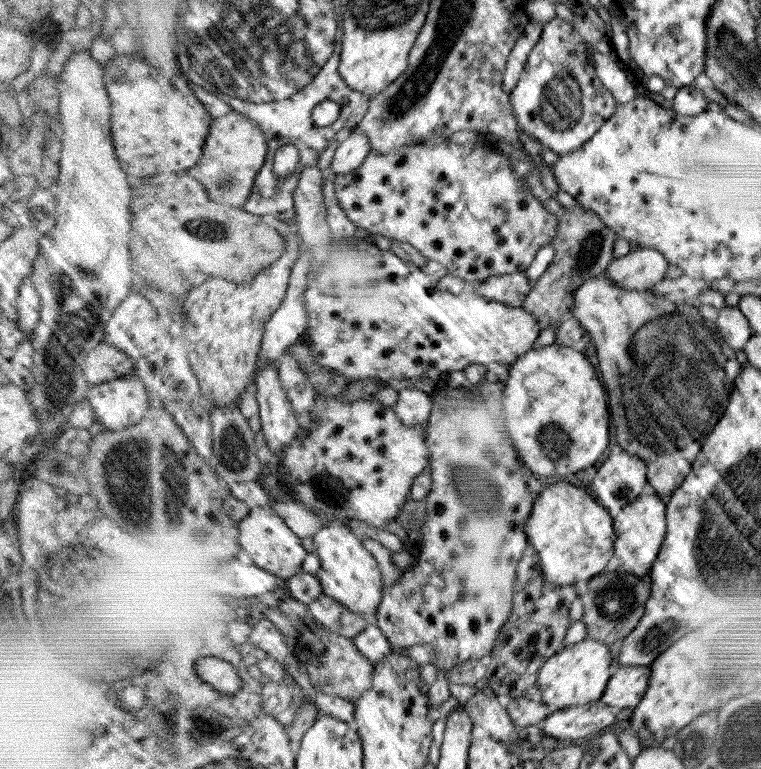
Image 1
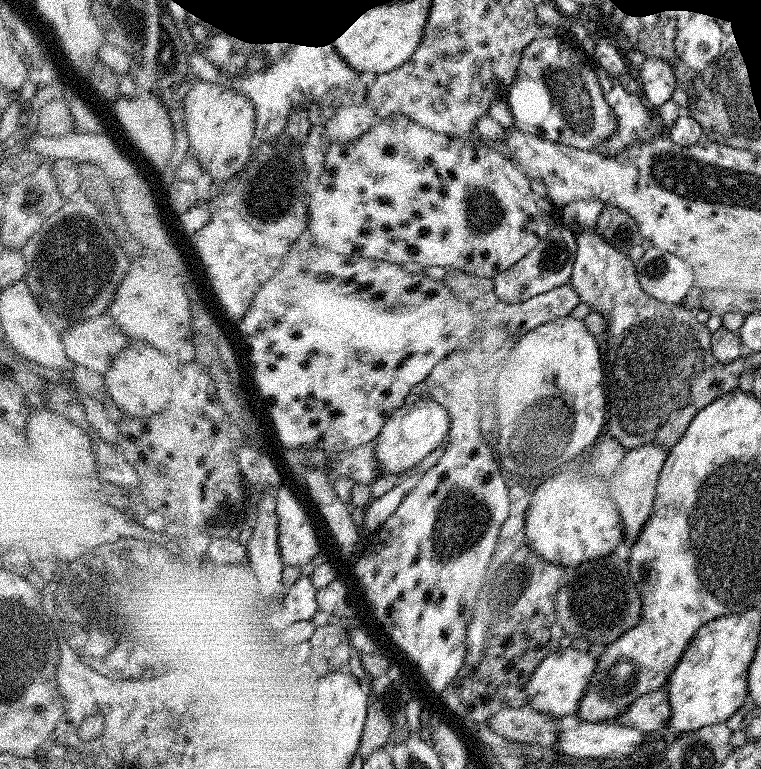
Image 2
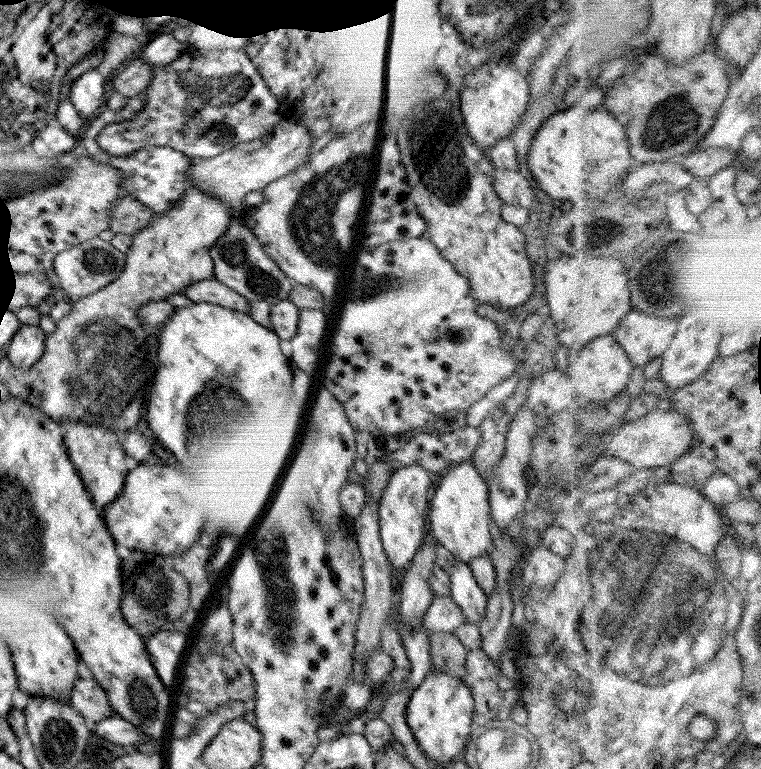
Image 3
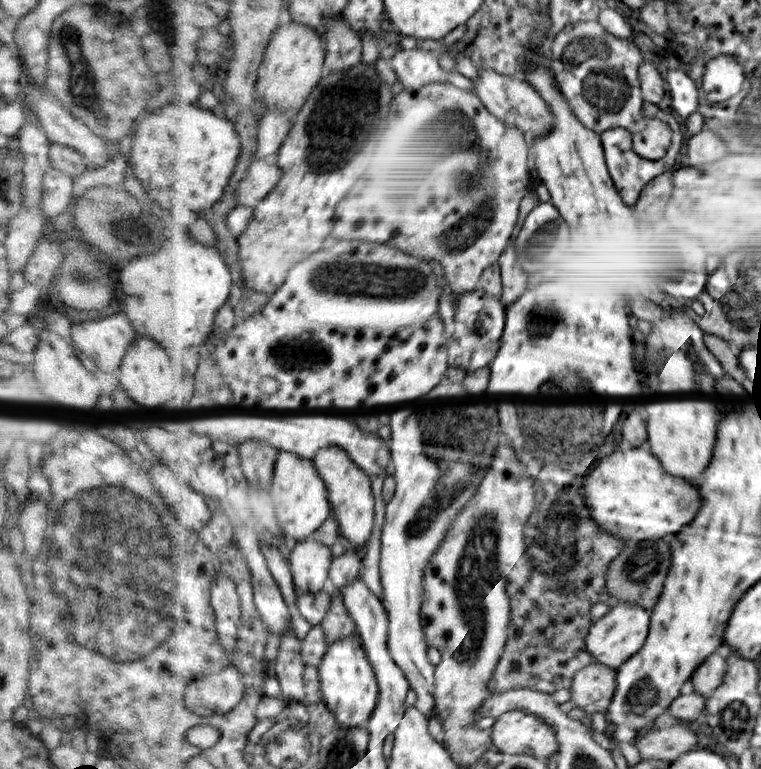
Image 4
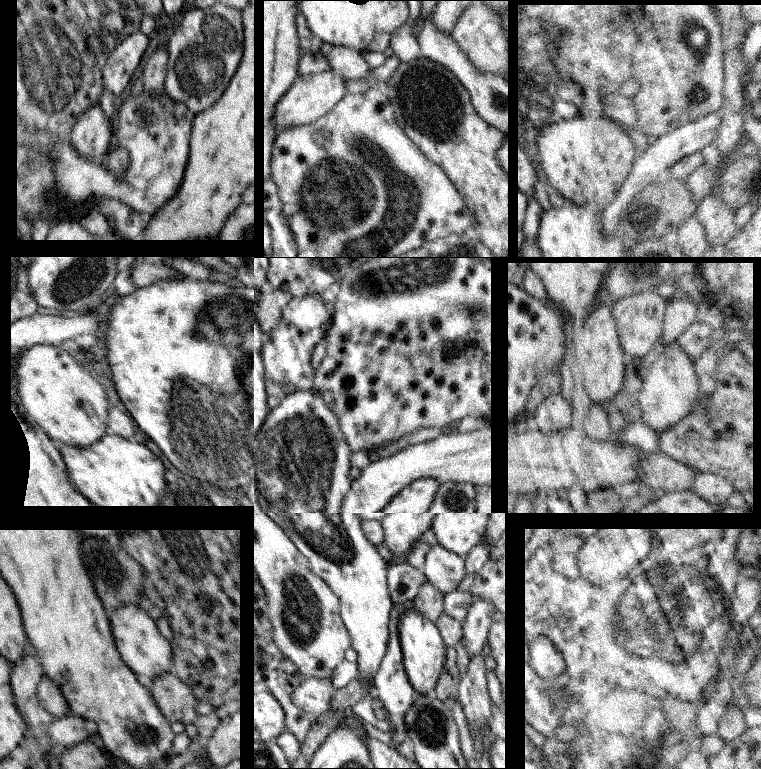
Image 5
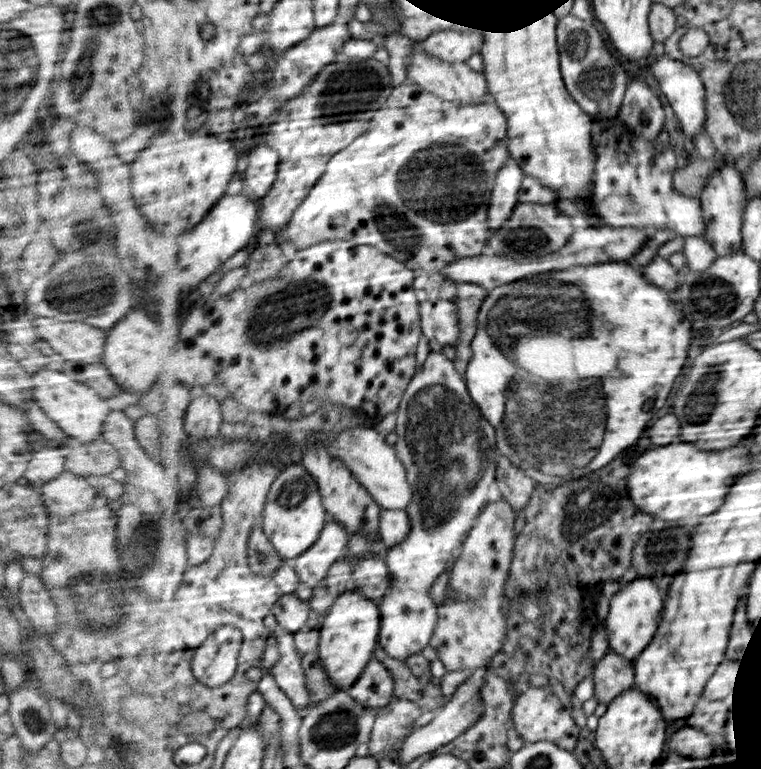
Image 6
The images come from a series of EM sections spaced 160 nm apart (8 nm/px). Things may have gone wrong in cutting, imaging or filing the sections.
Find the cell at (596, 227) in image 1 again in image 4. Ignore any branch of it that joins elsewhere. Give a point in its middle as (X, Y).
(649, 206)

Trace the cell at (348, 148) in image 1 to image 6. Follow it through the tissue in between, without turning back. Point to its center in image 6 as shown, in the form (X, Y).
(452, 47)

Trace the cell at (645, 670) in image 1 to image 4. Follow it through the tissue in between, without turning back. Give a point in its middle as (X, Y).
(708, 676)

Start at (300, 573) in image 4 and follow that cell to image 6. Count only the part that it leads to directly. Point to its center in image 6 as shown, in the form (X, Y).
(310, 567)

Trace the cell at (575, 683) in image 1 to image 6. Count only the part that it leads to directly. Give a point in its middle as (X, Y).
(633, 615)

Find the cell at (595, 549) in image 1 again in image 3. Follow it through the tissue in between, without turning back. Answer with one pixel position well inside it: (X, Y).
(162, 510)

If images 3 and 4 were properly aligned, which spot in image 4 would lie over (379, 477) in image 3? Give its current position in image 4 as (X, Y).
(369, 466)

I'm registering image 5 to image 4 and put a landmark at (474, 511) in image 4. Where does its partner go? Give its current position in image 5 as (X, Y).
(289, 546)

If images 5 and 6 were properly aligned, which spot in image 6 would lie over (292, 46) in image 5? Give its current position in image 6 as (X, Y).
(492, 42)

